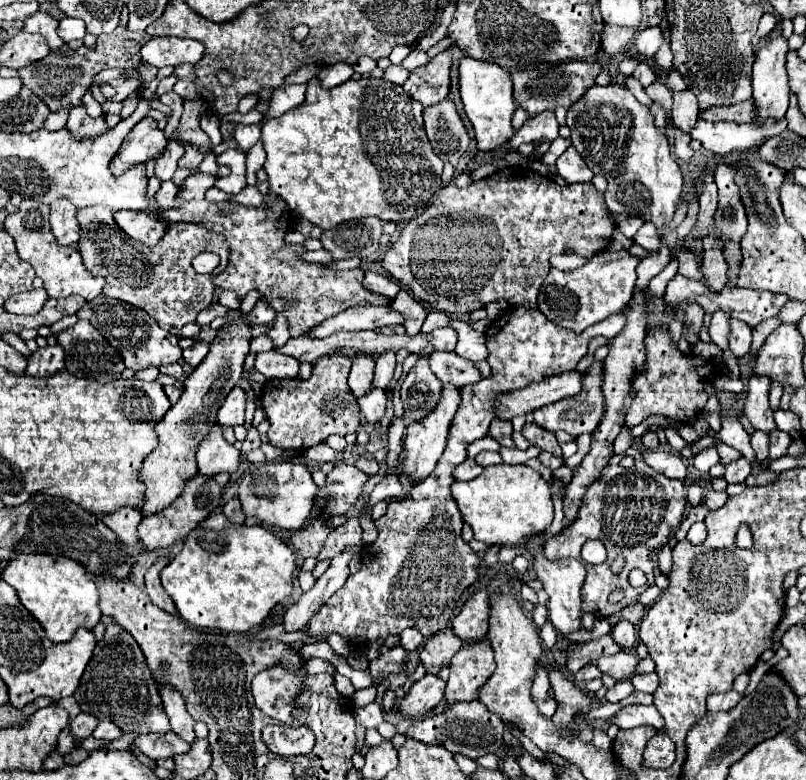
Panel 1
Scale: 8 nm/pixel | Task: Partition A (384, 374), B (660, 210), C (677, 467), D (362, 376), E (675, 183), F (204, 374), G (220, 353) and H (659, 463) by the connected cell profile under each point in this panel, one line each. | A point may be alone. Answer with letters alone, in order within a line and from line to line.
A
B E
C H
D
F G

